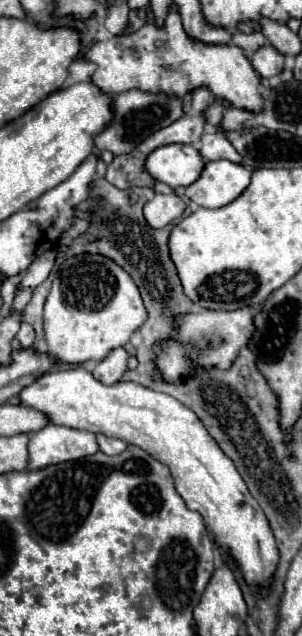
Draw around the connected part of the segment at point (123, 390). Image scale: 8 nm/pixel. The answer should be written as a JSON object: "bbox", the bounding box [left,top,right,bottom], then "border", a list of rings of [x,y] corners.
{"bbox":[20,367,280,593],"border":[[[84,367],[44,373],[20,391],[20,403],[42,411],[54,425],[122,439],[164,463],[184,503],[204,517],[214,541],[236,559],[244,579],[260,585],[260,593],[266,593],[280,559],[272,529],[268,527],[264,511],[260,511],[260,505],[240,479],[234,463],[216,447],[216,441],[208,435],[194,411],[166,393],[152,391],[132,381],[104,385]]]}

